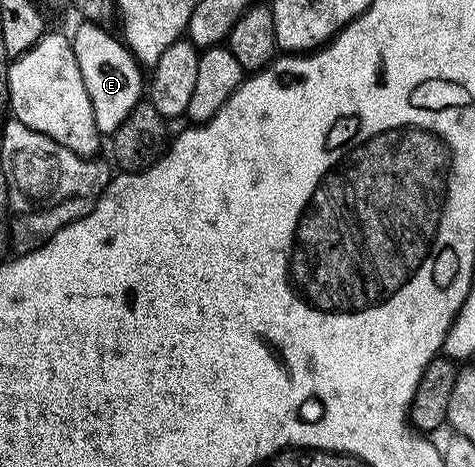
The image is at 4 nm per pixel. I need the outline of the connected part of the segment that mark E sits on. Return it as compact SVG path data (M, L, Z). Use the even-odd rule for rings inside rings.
M82 21L79 24L79 27L72 31L76 65L80 65L80 77L84 81L84 89L88 89L88 101L92 101L92 113L96 117L98 130L103 136L109 137L113 131L123 130L128 113L132 113L137 103L143 102L144 71L129 47L115 32L114 36L112 32L105 31L106 27L101 22Z

